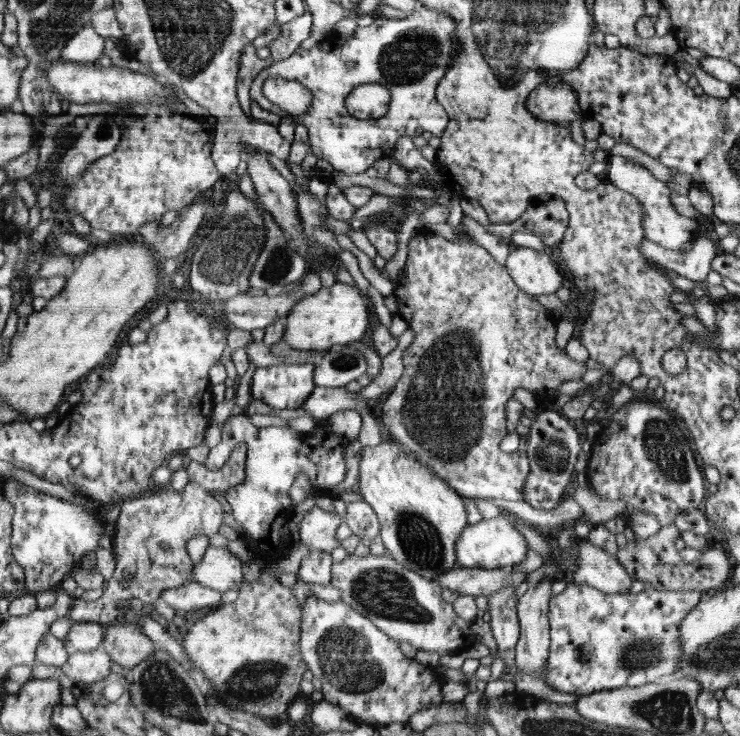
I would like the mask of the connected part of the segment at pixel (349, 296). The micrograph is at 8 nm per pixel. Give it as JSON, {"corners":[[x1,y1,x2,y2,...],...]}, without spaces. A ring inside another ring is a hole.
{"corners":[[337,281,331,288,321,288,312,296,302,298,285,320,282,344,293,350,322,351,334,345,346,346,360,342,368,330,368,296,354,286]]}

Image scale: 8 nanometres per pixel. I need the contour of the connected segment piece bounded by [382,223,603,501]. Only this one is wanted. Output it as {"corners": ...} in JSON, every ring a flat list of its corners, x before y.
{"corners":[[460,223,460,229,455,233,456,238,448,240,448,238,439,236,436,233,418,232,408,242,408,254,403,268,406,282,404,284,395,282,392,296,398,303,398,315,406,321,408,328,414,333,414,340,412,340,412,344,408,346,408,349,402,356,404,367,402,376,398,379,396,386,390,392,388,398,386,398,386,402,382,404,382,413,384,413,384,416,382,416,382,420,384,421,382,426,385,434,389,435,389,438,392,438,396,443,406,445,410,451,414,452,414,455,418,456,418,460,422,461,422,464,432,467,442,480,450,483,456,491,461,492,462,496,465,496,467,499,525,501,522,489,525,484,524,480,526,480,526,476,530,471,528,452,516,450,510,454,512,460,514,460,514,465,510,466,510,470,502,468,502,462,504,462,507,454,500,452,500,442,502,442,502,436,508,434,508,430,506,430,506,404,508,404,508,400,514,398,514,390,516,388,524,388,524,390,528,390,530,394,533,394,538,404,542,405,544,410,552,409,560,397,558,395,558,388,564,382,574,382,574,380,578,382,578,380,584,378,584,374,588,370,594,368,598,370,598,368,602,368,603,366,591,359,588,362,574,362,572,358,566,355,565,350,560,350,558,344,556,344,558,322,554,316,550,318,551,312,542,306,540,302,534,300,533,296,517,288,517,284,510,276,506,265,503,266,495,262,492,255,486,251,486,248,478,245,474,238,470,236,466,225]]}

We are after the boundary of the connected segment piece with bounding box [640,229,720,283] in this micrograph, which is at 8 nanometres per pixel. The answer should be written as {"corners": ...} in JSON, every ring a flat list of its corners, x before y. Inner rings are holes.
{"corners":[[710,229,707,237,695,238,692,249,686,252,668,250,648,239,640,243,640,252,651,263,662,264,667,271,676,271,678,276,687,278,692,283,701,283,707,279,714,257,720,251,718,239]]}

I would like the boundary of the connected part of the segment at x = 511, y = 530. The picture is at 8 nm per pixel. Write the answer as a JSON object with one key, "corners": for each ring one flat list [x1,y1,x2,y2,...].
{"corners":[[505,514,488,520,481,519,458,535,457,566,484,570,512,568,526,559,527,545,524,534,510,523]]}

